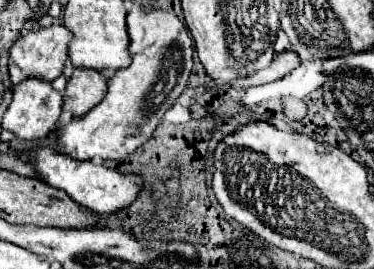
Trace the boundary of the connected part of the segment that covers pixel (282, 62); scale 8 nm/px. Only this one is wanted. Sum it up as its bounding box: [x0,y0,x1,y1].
[232,52,298,88]

